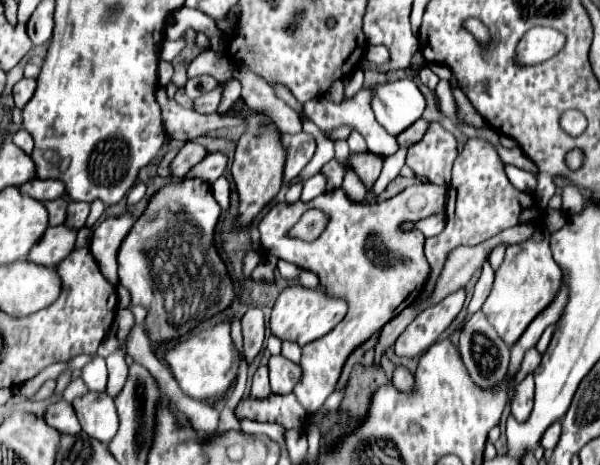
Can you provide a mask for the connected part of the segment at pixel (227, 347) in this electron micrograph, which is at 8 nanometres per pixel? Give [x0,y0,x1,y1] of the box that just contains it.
[163,323,239,403]

